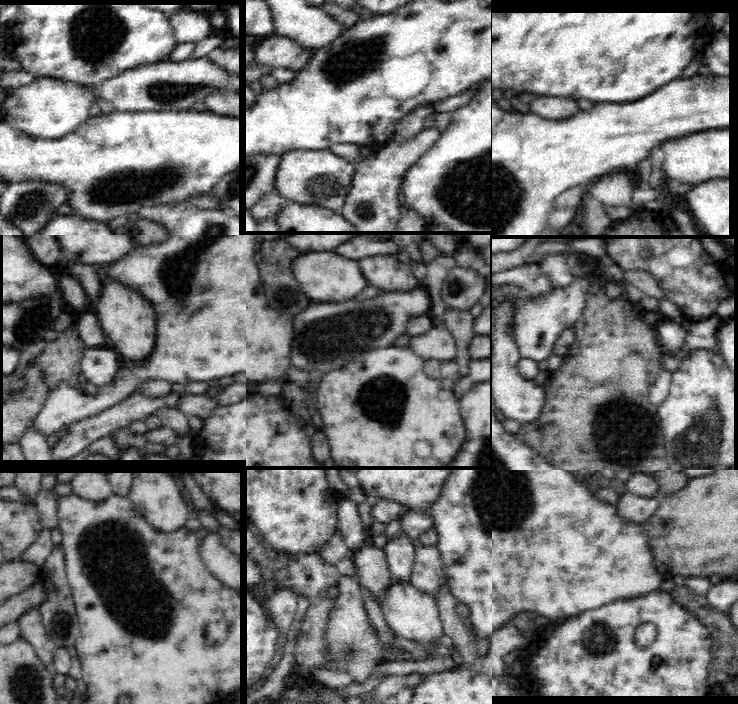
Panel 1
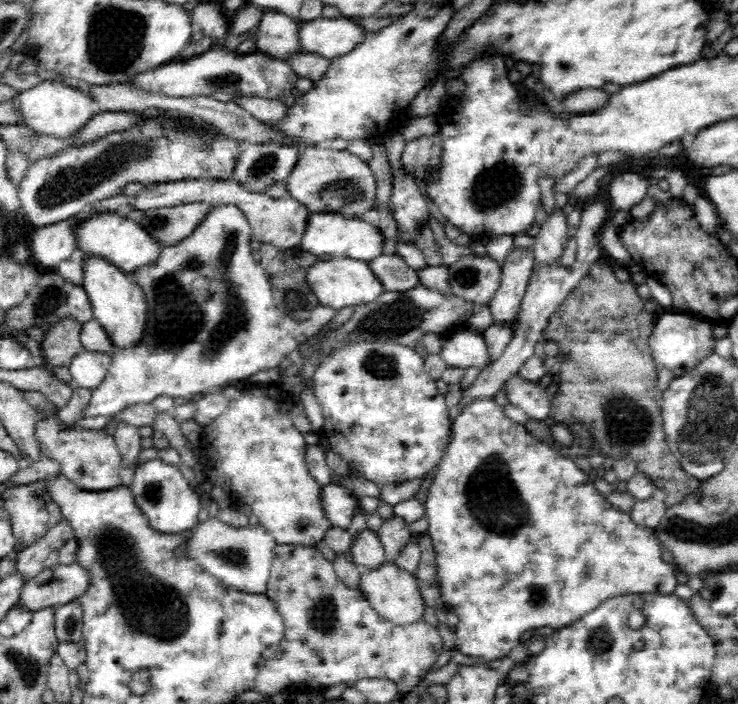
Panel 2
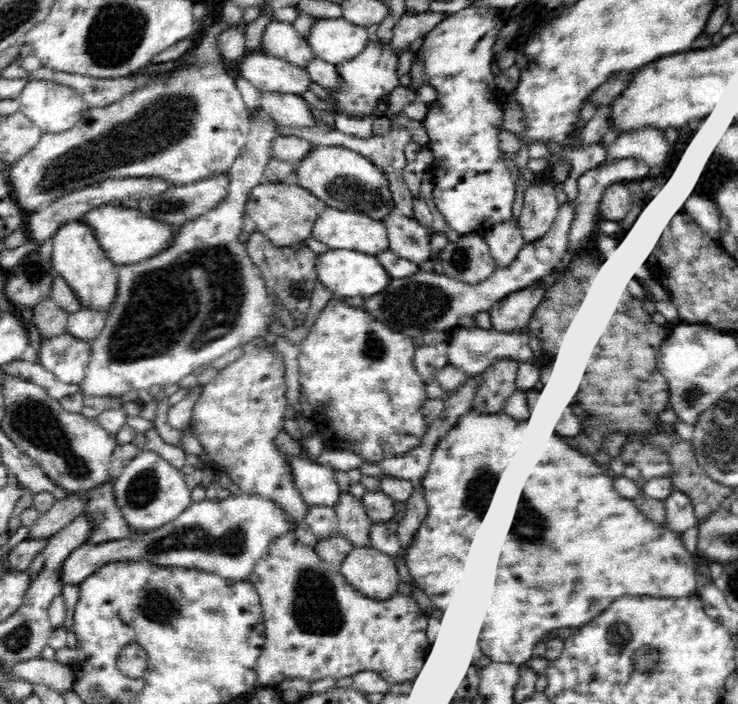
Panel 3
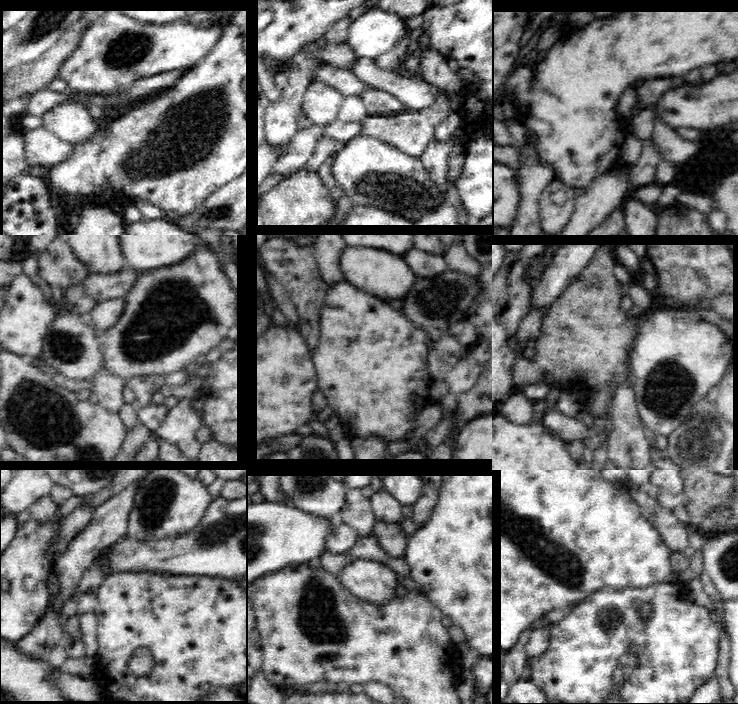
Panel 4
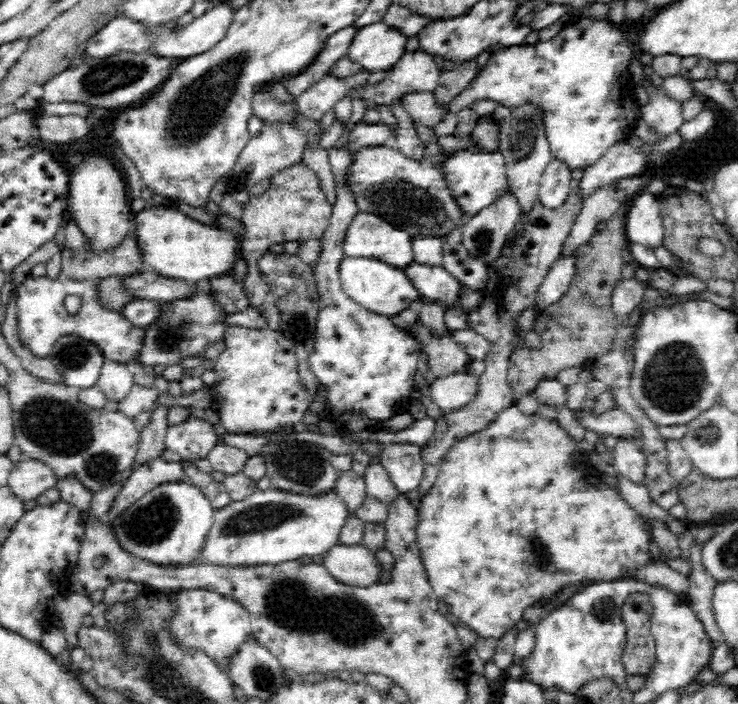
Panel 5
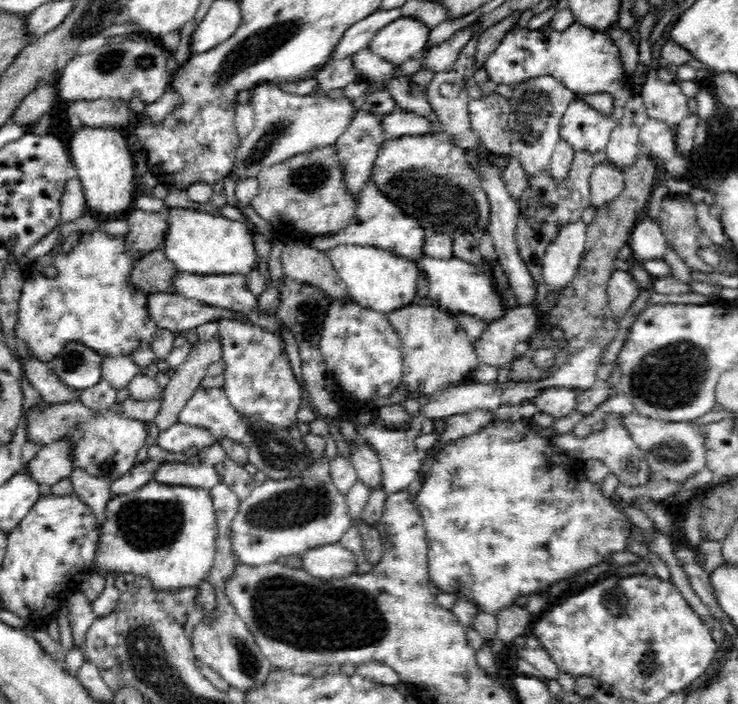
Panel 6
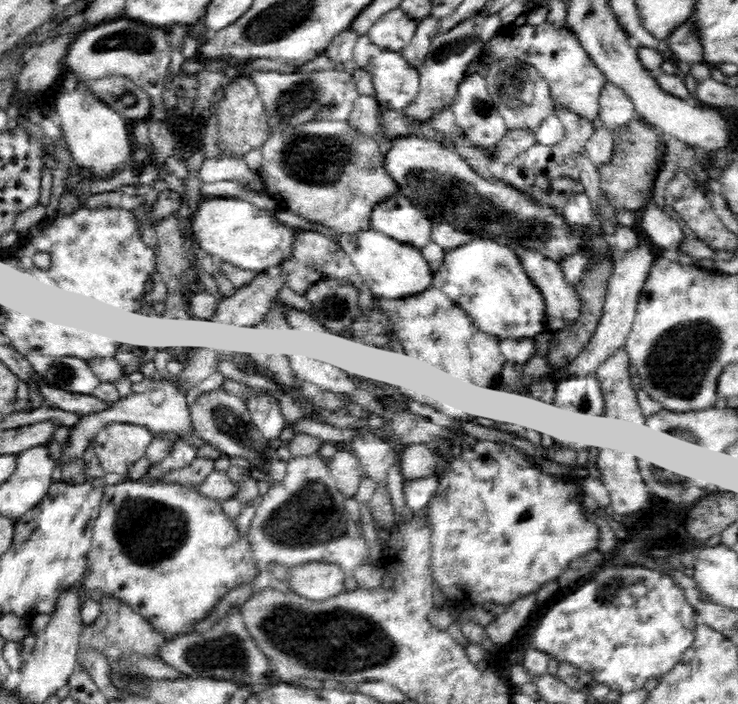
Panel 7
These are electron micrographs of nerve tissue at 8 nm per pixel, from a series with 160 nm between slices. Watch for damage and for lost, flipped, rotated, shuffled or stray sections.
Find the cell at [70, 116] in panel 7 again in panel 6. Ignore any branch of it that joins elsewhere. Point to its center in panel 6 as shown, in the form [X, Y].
[102, 161]

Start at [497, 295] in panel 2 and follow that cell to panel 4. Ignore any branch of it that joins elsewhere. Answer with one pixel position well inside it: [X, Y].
[534, 177]

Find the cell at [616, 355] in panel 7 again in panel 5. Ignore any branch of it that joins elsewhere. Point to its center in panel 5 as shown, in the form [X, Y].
[630, 462]

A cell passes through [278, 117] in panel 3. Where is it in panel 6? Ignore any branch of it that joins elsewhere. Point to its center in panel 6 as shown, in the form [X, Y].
[337, 75]

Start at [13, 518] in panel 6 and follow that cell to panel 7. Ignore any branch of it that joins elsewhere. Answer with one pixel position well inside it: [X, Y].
[30, 481]

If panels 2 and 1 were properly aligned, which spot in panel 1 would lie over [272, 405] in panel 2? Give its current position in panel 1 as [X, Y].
[270, 401]

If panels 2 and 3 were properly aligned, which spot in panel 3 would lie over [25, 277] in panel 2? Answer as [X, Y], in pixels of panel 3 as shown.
[0, 270]

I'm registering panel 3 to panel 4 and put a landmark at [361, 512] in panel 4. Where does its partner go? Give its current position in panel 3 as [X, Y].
[348, 495]

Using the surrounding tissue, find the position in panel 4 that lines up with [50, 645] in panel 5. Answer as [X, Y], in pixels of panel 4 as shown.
[50, 641]

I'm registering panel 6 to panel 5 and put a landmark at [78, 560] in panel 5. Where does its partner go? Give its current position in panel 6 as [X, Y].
[82, 562]

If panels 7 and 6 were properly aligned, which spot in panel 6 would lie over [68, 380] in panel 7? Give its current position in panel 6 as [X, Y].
[67, 372]

